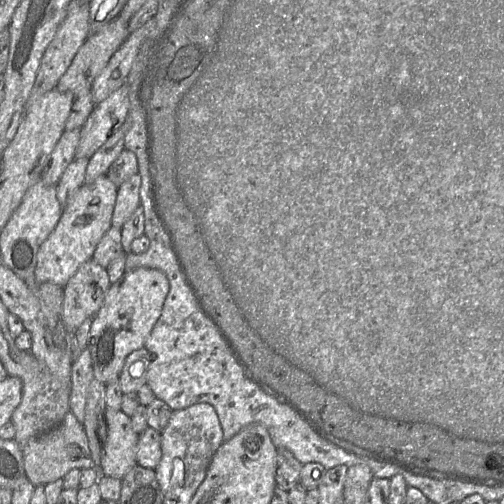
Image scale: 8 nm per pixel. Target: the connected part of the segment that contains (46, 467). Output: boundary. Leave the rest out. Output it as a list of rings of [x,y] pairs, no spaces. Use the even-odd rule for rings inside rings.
[[[71,411],[65,415],[60,425],[24,445],[22,452],[26,476],[34,486],[63,479],[72,469],[97,468],[92,459],[84,426]]]

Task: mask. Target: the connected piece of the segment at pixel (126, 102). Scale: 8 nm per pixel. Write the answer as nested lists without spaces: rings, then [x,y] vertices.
[[[125,83],[104,101],[95,105],[80,130],[76,158],[90,159],[126,120],[130,109],[129,87]]]

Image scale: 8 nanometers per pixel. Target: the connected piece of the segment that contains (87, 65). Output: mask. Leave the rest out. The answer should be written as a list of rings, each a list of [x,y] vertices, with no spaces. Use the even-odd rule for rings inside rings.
[[[122,11],[101,29],[90,34],[73,58],[70,66],[61,77],[57,89],[70,93],[73,97],[91,92],[94,79],[107,66],[112,55],[129,35],[128,25],[130,19]]]

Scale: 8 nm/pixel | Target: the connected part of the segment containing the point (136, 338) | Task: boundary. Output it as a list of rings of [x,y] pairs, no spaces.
[[[149,268],[126,272],[111,285],[101,309],[93,318],[89,334],[88,349],[94,378],[105,385],[119,378],[128,355],[144,347],[161,316],[169,291],[167,276],[160,270]]]

